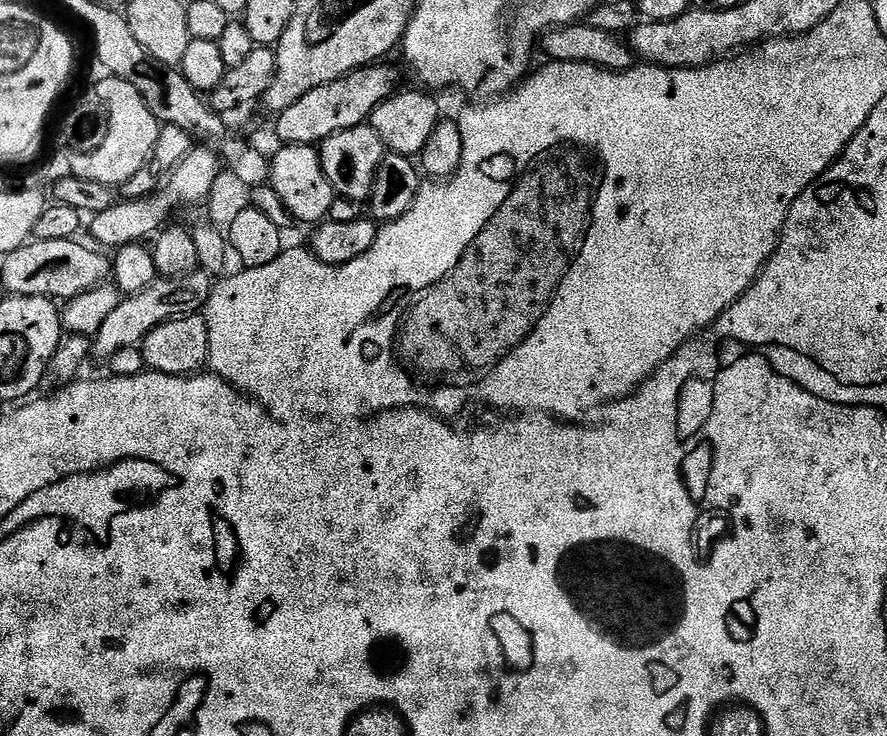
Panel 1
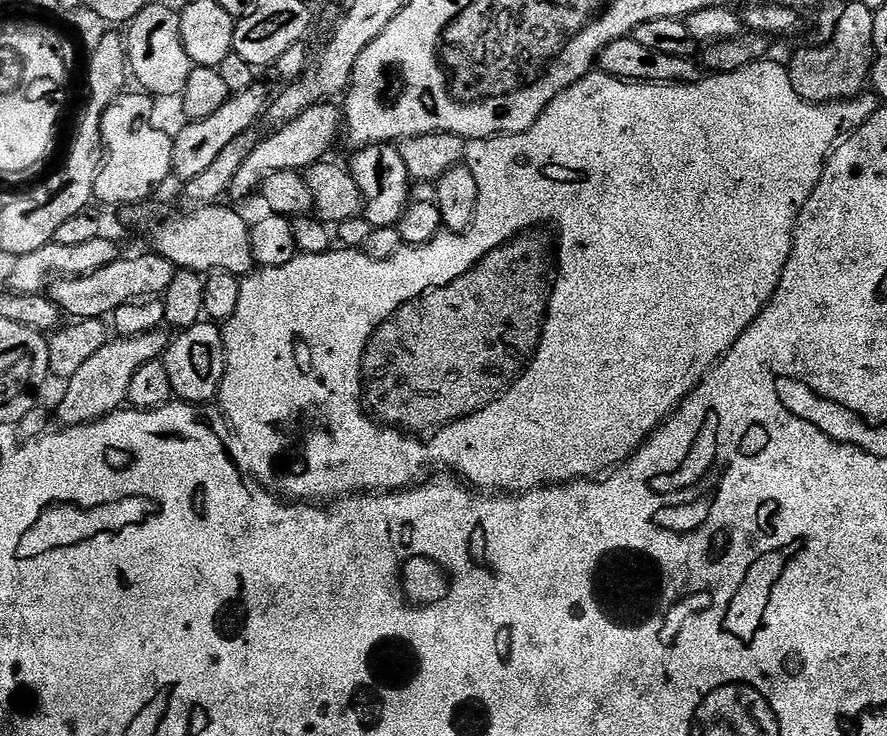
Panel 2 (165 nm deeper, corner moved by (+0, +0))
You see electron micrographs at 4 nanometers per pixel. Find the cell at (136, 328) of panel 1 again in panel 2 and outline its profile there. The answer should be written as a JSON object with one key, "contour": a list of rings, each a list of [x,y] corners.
{"contour":[[[159,331],[143,332],[140,336],[120,336],[109,339],[96,354],[82,362],[72,379],[67,381],[64,397],[60,400],[60,424],[88,424],[115,412],[127,401],[130,378],[142,366],[151,360],[161,359],[166,347],[166,340],[160,337]]]}

